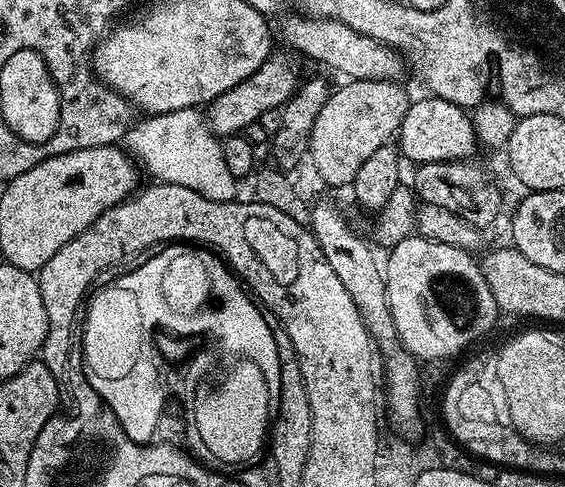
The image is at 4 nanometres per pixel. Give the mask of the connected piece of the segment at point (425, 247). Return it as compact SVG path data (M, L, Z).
M413 235L387 250L388 265L384 269L384 282L390 315L394 315L396 335L401 345L413 357L424 361L444 361L456 357L463 349L480 341L496 325L501 309L496 305L494 294L486 283L486 275L480 269L480 261L465 249L450 247L450 243L434 243L430 239Z

